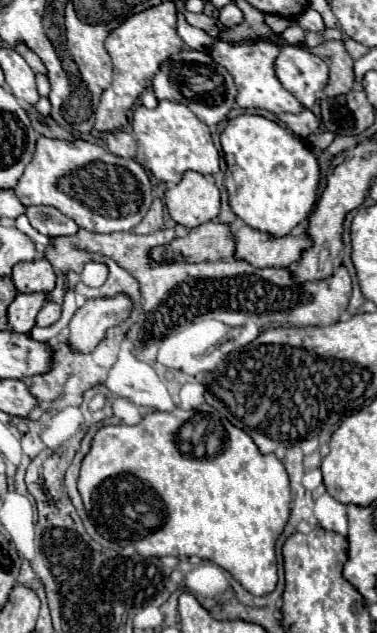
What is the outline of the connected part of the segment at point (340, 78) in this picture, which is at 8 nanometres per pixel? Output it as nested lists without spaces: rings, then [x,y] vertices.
[[[326,40],[314,48],[310,48],[312,54],[318,54],[330,68],[330,80],[324,86],[326,96],[340,96],[348,94],[354,84],[354,60],[350,58],[348,50],[344,48],[342,40]]]

